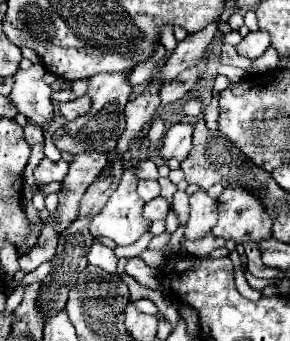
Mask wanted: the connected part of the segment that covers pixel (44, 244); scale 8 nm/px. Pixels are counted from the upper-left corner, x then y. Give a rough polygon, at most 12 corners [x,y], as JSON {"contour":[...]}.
{"contour":[[43,225],[37,245],[19,259],[31,273],[51,261],[57,247],[55,225]]}

